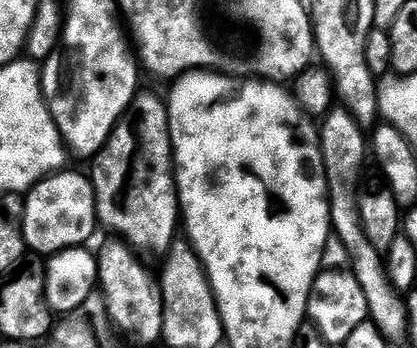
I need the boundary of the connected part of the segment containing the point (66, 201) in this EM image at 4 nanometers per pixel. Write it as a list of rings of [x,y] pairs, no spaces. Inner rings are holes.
[[[61,170],[45,176],[24,200],[24,243],[35,255],[51,258],[67,248],[87,245],[98,229],[96,191],[91,179],[80,172]]]

